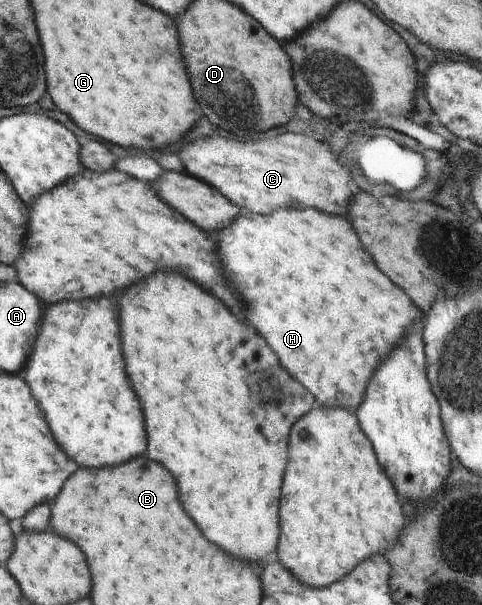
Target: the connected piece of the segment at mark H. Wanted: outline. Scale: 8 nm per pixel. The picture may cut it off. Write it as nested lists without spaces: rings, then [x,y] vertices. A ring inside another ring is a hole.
[[[281,208],[269,215],[256,214],[248,209],[240,209],[237,219],[230,226],[213,235],[216,238],[218,254],[223,261],[223,267],[227,271],[230,284],[235,289],[235,294],[241,293],[241,297],[245,301],[241,313],[257,329],[258,334],[269,343],[269,347],[279,357],[281,367],[313,394],[316,405],[328,408],[345,408],[355,413],[365,399],[366,389],[373,373],[377,371],[378,366],[390,353],[389,349],[393,350],[395,345],[408,333],[408,330],[416,325],[422,311],[413,305],[410,297],[407,297],[397,285],[393,285],[377,269],[377,265],[373,263],[369,253],[365,253],[365,249],[361,249],[361,241],[359,241],[357,233],[353,233],[353,227],[351,227],[349,219],[322,213],[315,208]]]

